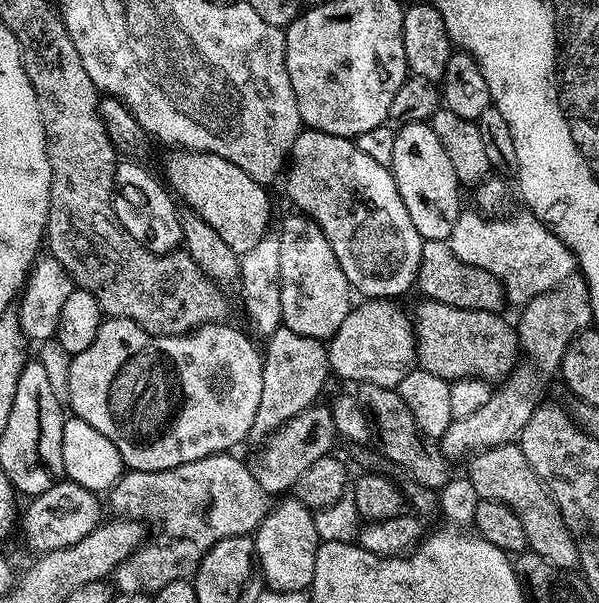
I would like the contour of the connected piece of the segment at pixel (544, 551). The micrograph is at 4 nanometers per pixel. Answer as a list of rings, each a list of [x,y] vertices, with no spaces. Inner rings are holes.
[[[510,443],[483,449],[474,452],[468,461],[467,484],[475,487],[480,500],[498,501],[519,515],[523,531],[527,531],[527,546],[532,552],[543,555],[543,559],[555,563],[555,567],[578,568],[579,541],[573,538],[574,530],[565,522],[555,499],[549,494],[549,488],[542,483],[539,475],[535,475],[531,463],[527,463],[527,455],[523,455],[520,444]]]

